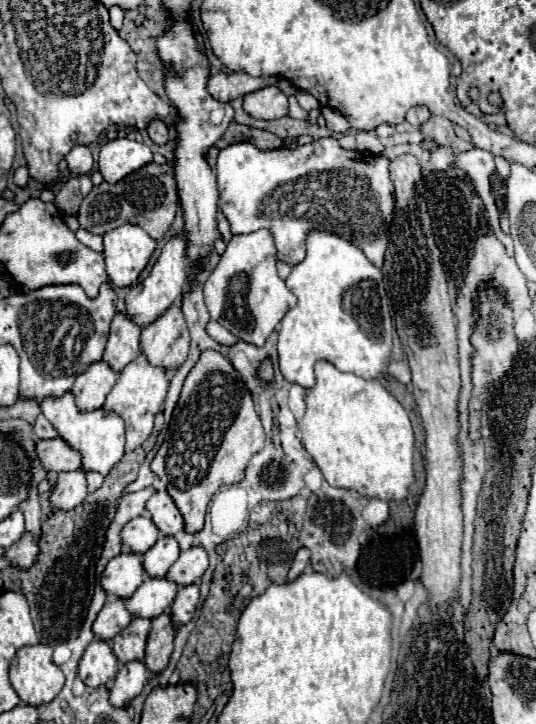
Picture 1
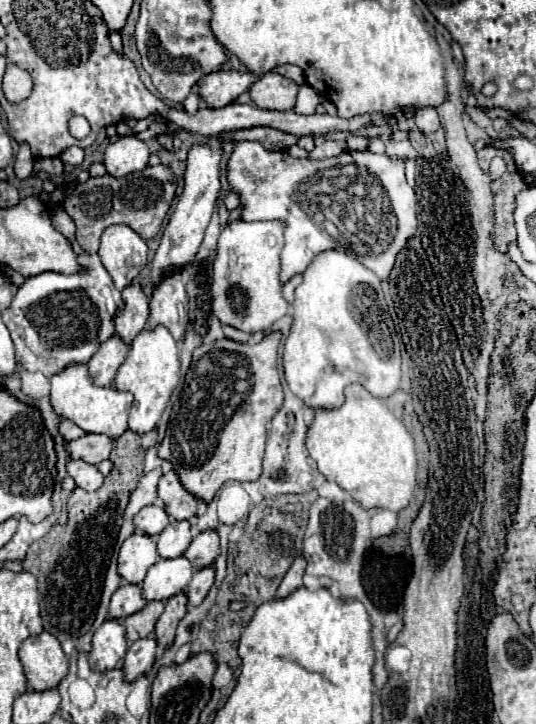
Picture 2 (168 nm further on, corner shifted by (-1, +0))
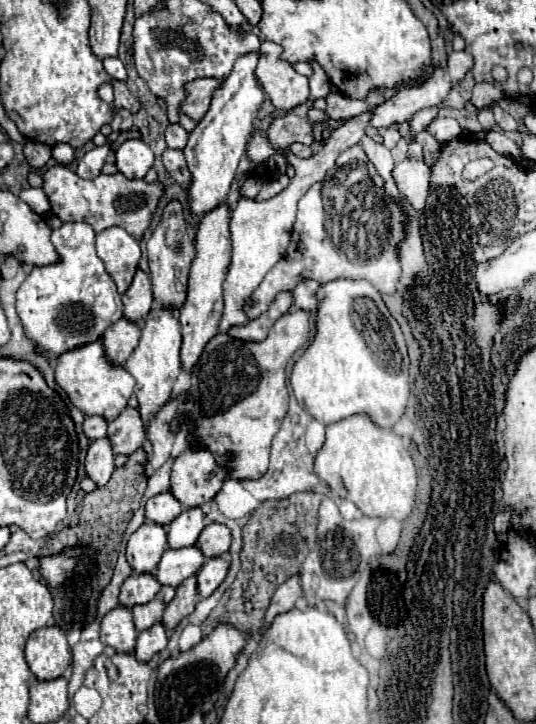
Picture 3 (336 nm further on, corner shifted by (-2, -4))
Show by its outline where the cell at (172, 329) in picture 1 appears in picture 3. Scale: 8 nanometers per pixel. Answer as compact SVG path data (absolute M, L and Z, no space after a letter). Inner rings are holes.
M170 202L164 208L162 222L154 230L148 240L148 260L150 260L150 278L154 300L160 308L178 310L186 302L186 286L188 286L188 270L194 258L194 238L188 232L188 222L184 214L184 206L180 202Z

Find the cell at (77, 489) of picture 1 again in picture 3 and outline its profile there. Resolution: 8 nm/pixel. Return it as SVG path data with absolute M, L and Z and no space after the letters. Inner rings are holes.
M106 438L94 440L90 444L86 462L84 462L84 470L86 470L86 476L96 482L96 486L104 486L110 480L114 472L114 454Z

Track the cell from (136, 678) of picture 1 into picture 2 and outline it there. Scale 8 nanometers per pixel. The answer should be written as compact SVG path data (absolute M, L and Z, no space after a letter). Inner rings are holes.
M153 636L131 642L125 656L125 664L123 664L125 680L133 682L141 674L147 674L155 662L155 650L157 650L157 640Z

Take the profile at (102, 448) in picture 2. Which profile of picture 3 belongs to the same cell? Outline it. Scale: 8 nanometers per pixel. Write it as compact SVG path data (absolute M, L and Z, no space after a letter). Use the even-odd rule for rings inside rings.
M126 408L114 422L110 422L106 438L114 448L114 454L132 454L144 444L144 424L136 408Z

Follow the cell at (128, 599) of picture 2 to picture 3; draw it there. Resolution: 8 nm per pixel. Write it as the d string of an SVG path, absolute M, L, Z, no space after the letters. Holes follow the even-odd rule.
M132 572L120 590L120 606L124 608L134 608L138 604L148 604L160 590L162 586L158 584L158 580L152 574L136 574Z

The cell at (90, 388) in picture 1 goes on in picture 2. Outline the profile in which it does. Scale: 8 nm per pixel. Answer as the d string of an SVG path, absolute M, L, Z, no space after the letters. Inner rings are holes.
M117 334L107 338L89 360L89 374L93 376L93 380L97 380L97 384L109 386L115 380L115 374L123 364L127 352L129 344L125 344Z

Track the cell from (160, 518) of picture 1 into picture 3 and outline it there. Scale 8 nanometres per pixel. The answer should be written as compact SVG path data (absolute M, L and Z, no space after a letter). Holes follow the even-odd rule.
M190 446L174 460L170 492L182 506L198 508L216 496L226 478L228 472L214 462L206 448Z

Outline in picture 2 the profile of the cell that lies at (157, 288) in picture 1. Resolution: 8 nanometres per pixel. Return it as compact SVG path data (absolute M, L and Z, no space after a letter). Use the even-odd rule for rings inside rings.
M195 144L189 148L187 170L185 170L185 188L183 188L183 194L179 196L179 202L169 218L169 224L163 230L161 244L153 258L153 270L151 270L153 286L157 284L157 280L161 280L161 276L165 276L165 270L181 270L195 260L197 248L203 240L209 218L215 210L215 202L221 194L221 160L223 160L221 148L213 150L209 144Z

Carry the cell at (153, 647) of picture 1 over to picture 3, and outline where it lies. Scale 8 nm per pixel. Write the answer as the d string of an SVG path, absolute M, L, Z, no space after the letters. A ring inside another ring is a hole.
M190 576L176 588L174 600L166 606L162 624L166 630L174 630L186 616L194 612L196 606L196 576Z

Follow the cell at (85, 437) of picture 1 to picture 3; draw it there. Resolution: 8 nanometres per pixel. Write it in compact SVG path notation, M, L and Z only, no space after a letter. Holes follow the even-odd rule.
M96 340L88 346L82 346L72 352L64 352L58 358L56 366L56 384L68 394L70 402L84 416L102 416L106 422L116 420L122 408L128 406L128 400L134 394L134 378L120 366L114 366L106 360L102 340Z

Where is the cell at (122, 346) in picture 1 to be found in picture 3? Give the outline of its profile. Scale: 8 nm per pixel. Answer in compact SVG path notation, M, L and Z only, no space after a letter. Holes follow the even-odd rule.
M142 270L136 272L134 282L122 294L122 304L124 304L124 318L130 322L142 322L152 310L152 304L154 304L152 284Z

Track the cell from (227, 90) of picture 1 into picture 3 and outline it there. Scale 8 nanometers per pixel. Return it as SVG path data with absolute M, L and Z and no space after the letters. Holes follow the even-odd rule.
M198 78L186 84L186 100L180 108L180 112L188 114L192 120L202 120L202 116L208 112L210 108L210 100L214 96L214 92L218 90L218 84L222 84L222 80L214 80L214 78Z

